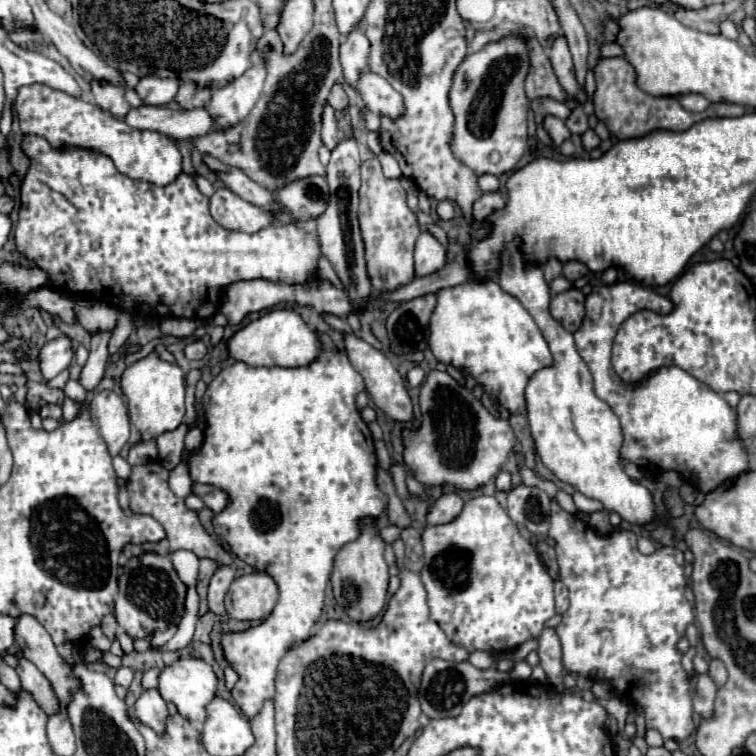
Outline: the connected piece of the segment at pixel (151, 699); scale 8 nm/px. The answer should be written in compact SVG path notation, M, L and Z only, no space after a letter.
M157 688L145 690L139 696L139 700L133 706L133 714L139 718L139 722L151 726L155 732L165 732L167 704Z

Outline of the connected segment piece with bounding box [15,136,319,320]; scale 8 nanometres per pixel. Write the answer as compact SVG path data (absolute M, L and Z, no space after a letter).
M25 136L23 138L23 150L25 154L31 158L31 168L23 180L21 186L21 210L19 210L19 224L15 226L15 242L17 248L23 256L27 256L29 260L33 260L37 266L41 266L49 278L51 278L51 286L65 296L73 296L73 298L87 298L93 302L107 302L109 306L119 308L121 312L127 312L135 318L211 318L215 314L215 310L219 310L221 306L221 292L227 284L235 282L235 280L251 280L251 278L263 278L263 280L271 280L271 282L287 282L287 284L303 284L313 280L313 270L317 268L317 258L319 258L319 244L315 240L313 234L305 232L301 226L291 223L286 216L275 218L271 226L255 232L255 234L245 234L245 232L231 232L221 228L221 224L217 224L213 220L213 216L209 214L209 198L205 194L199 192L195 180L187 174L179 174L175 182L167 184L167 186L155 186L151 182L143 182L143 180L133 180L129 176L123 176L117 172L115 164L111 162L111 158L95 152L95 150L81 150L81 148L65 148L65 152L53 150L47 140L39 138L39 136Z

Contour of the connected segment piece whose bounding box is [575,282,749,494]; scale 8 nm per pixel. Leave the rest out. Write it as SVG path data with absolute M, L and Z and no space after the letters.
M617 282L611 286L605 286L605 284L595 286L591 290L591 294L587 296L585 308L587 308L587 314L585 314L581 328L575 332L575 344L577 344L581 358L585 360L585 364L589 366L589 370L593 374L595 394L611 406L611 410L617 414L617 418L621 422L623 436L625 436L625 442L621 448L621 458L635 462L647 470L661 468L661 472L663 470L677 472L677 464L679 464L679 472L689 472L689 474L681 474L681 476L687 482L691 482L695 488L699 488L699 492L703 492L703 494L711 492L725 480L731 480L743 472L749 472L749 456L743 446L743 440L737 436L737 414L725 402L725 398L721 398L717 392L713 392L707 384L699 382L697 378L693 378L691 374L687 374L685 370L681 370L677 366L659 368L655 374L649 376L649 380L645 380L643 384L637 384L637 386L625 386L613 374L615 370L611 366L611 346L613 346L613 338L615 338L619 326L631 314L635 314L639 310L653 310L659 314L669 314L669 312L673 312L673 302L643 284Z

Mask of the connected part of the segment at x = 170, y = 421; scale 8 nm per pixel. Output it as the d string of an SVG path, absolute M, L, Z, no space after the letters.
M151 354L135 364L131 364L121 376L123 394L129 402L129 418L141 432L141 444L131 446L129 464L143 464L155 456L153 440L165 432L173 432L183 424L185 416L185 374L179 366L163 362L157 354Z

